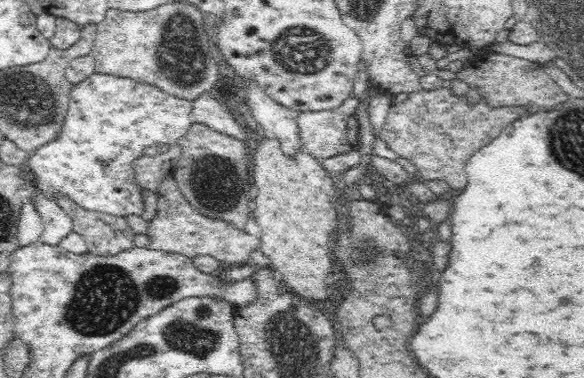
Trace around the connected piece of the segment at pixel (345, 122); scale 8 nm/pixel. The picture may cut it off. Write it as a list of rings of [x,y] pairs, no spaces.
[[[350,96],[334,110],[299,113],[297,125],[299,126],[302,150],[319,160],[358,148],[359,122],[355,117],[358,104],[357,99],[354,96]]]

